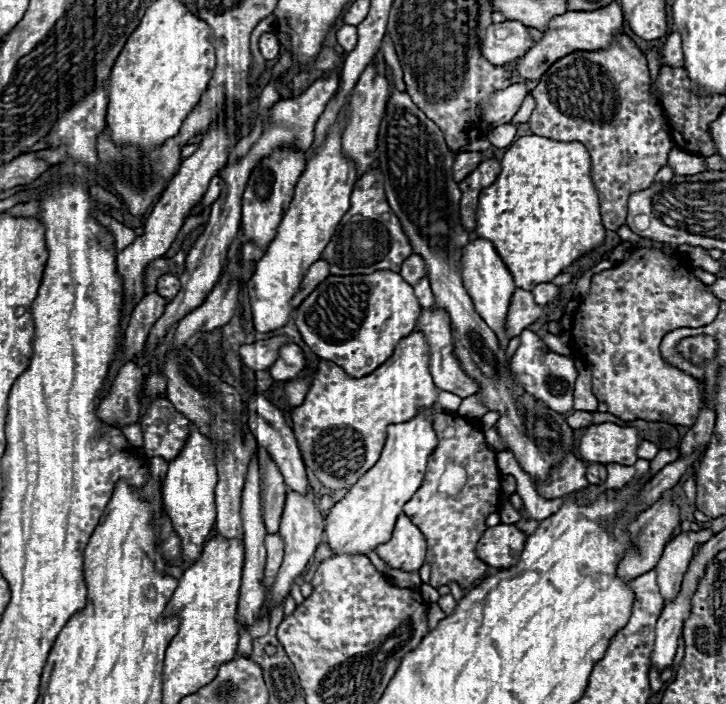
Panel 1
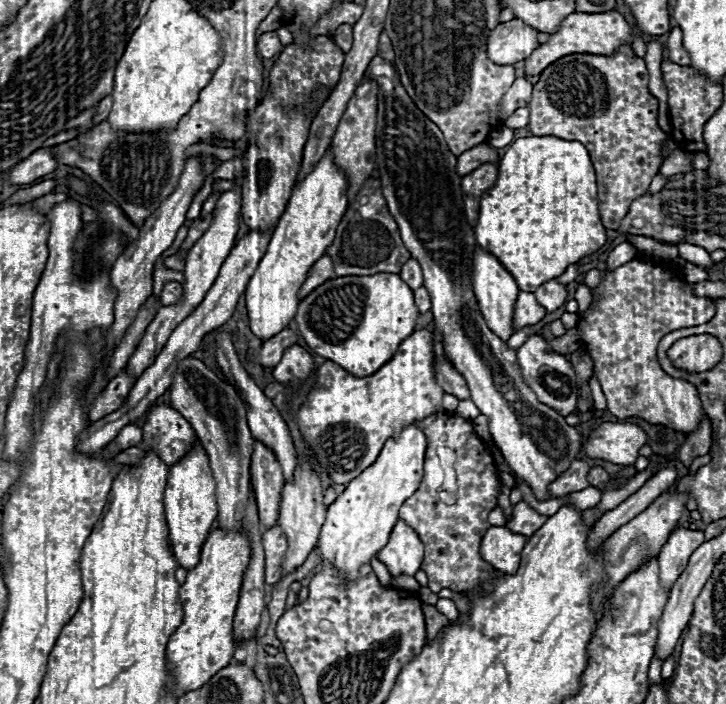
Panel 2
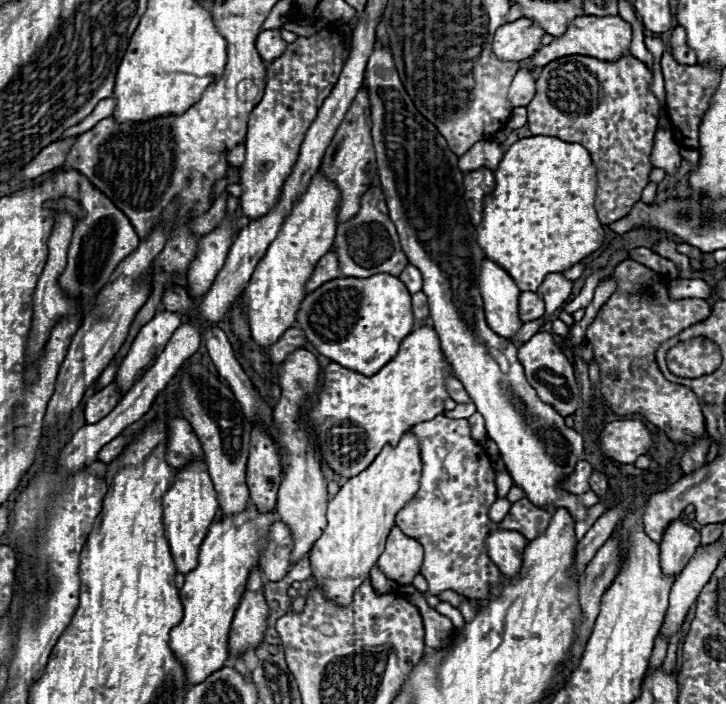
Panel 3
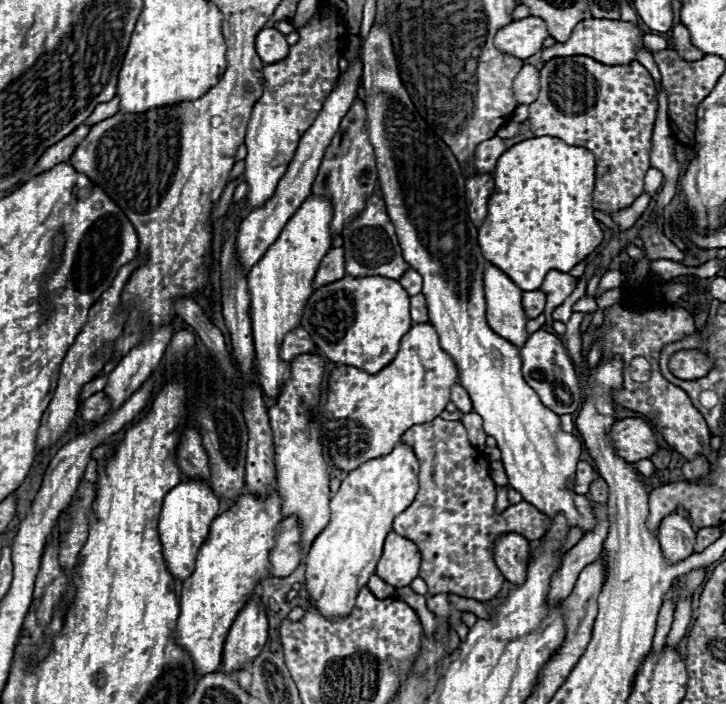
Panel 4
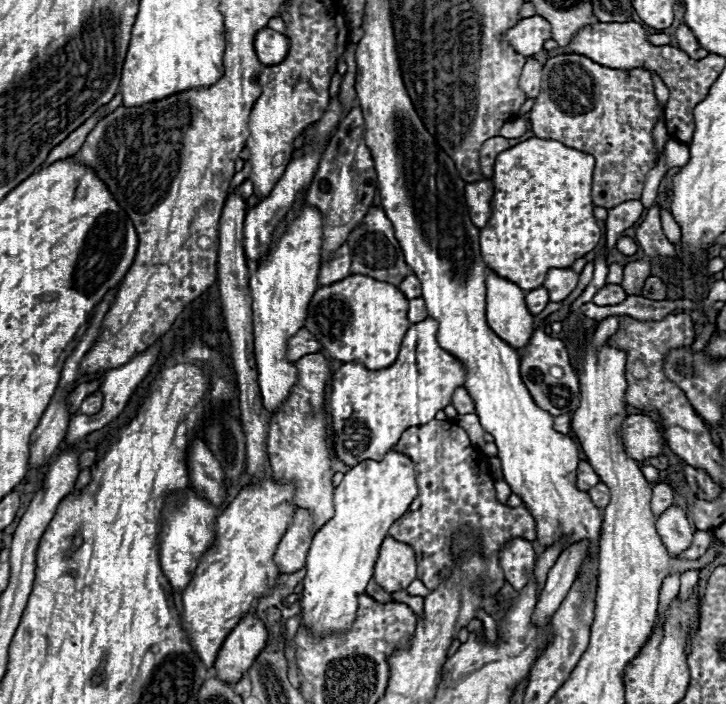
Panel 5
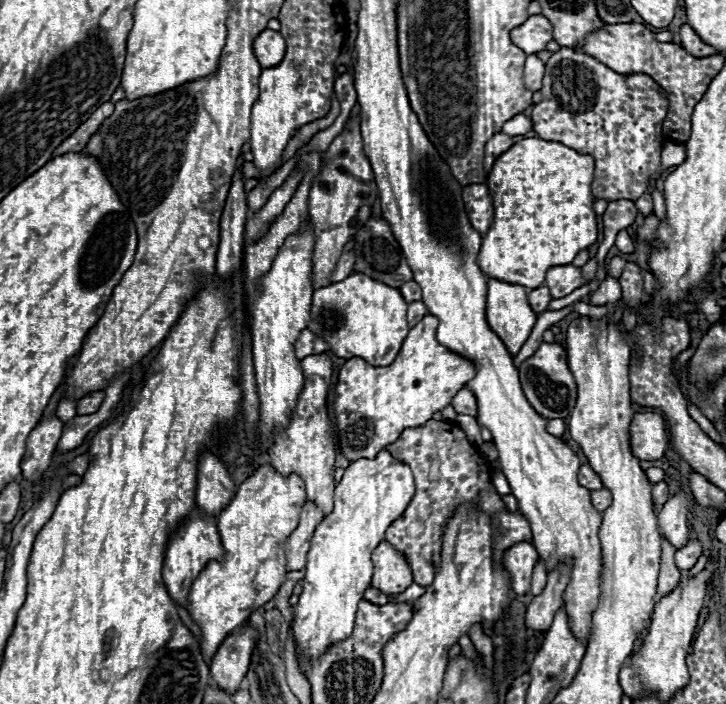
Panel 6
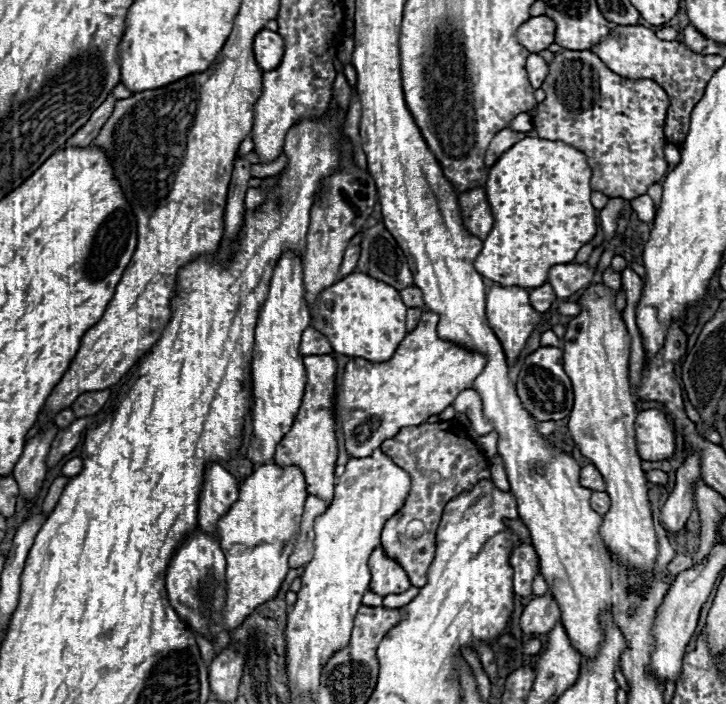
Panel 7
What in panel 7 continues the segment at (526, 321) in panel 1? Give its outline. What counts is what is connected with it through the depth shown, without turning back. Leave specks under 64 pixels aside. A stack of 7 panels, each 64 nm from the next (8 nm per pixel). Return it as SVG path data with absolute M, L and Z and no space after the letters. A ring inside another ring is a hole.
M548 282L544 286L540 286L540 288L530 290L530 304L534 306L536 312L548 312L556 300L558 298L554 294L554 288Z

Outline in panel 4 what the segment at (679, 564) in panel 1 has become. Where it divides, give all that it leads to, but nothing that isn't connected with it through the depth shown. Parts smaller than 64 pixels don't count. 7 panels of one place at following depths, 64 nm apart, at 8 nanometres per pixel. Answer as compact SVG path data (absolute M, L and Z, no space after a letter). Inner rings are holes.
M672 512L660 522L658 540L664 556L670 562L678 562L692 554L696 532L692 530L690 522L684 516L680 516L678 512Z

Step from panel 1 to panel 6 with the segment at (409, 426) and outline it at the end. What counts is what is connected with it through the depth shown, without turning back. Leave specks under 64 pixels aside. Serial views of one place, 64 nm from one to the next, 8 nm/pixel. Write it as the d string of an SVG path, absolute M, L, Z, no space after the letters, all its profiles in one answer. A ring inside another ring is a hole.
M382 450L376 458L354 460L334 492L334 510L324 516L312 536L308 552L304 590L294 610L292 634L296 658L318 660L332 644L346 640L354 628L354 616L364 590L372 580L372 552L384 540L384 532L396 516L404 512L414 496L414 476L390 452Z

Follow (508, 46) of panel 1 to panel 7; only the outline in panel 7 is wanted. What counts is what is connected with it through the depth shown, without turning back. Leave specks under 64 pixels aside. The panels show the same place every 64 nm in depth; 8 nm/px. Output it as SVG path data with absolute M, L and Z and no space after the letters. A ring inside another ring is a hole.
M534 16L518 28L516 38L528 52L540 52L554 42L554 32L556 32L556 24L552 18Z

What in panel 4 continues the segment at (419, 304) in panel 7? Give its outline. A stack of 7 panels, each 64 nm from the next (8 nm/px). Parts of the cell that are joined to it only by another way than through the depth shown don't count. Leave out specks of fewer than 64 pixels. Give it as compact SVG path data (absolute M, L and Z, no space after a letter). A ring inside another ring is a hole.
M408 270L398 282L402 284L402 288L404 288L410 296L420 294L420 284L422 284L422 280L420 280L420 274L418 274L416 270Z

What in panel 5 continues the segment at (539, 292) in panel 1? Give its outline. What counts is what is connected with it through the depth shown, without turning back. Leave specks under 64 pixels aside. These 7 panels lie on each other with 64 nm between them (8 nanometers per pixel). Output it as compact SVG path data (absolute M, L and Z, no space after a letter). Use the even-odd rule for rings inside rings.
M550 268L544 280L544 288L550 292L552 302L562 302L572 294L578 284L578 274L572 268Z

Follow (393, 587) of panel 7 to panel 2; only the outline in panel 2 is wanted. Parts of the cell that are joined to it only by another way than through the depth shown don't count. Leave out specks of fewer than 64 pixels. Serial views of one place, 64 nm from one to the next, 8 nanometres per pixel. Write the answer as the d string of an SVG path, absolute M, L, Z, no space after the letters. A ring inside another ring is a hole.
M398 520L388 544L380 550L378 560L388 568L392 576L414 576L420 570L422 556L424 544L416 536L416 532L408 528L402 520Z

